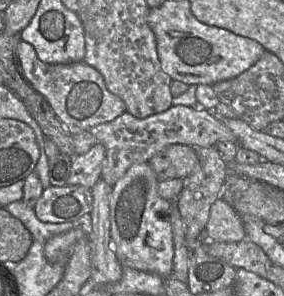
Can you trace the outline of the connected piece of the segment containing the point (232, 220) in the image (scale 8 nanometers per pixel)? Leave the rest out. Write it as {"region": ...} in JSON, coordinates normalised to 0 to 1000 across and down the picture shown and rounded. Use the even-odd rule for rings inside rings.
{"region":[[[778,666],[743,696],[725,780],[739,818],[842,818],[866,807],[852,733]]]}

